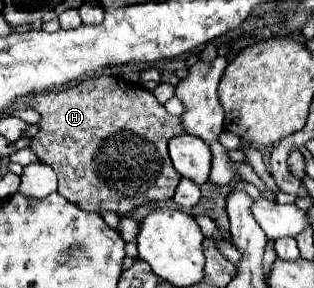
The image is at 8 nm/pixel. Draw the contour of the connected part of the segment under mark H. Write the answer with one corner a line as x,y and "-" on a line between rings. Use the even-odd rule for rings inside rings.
100,75
60,91
40,93
30,101
30,107
40,113
38,133
30,141
30,149
36,153
38,161
56,171
58,193
70,203
90,213
112,211
118,217
128,217
140,205
172,199
182,177
170,163
168,139
182,135
184,129
180,119
170,115
140,83
114,75

